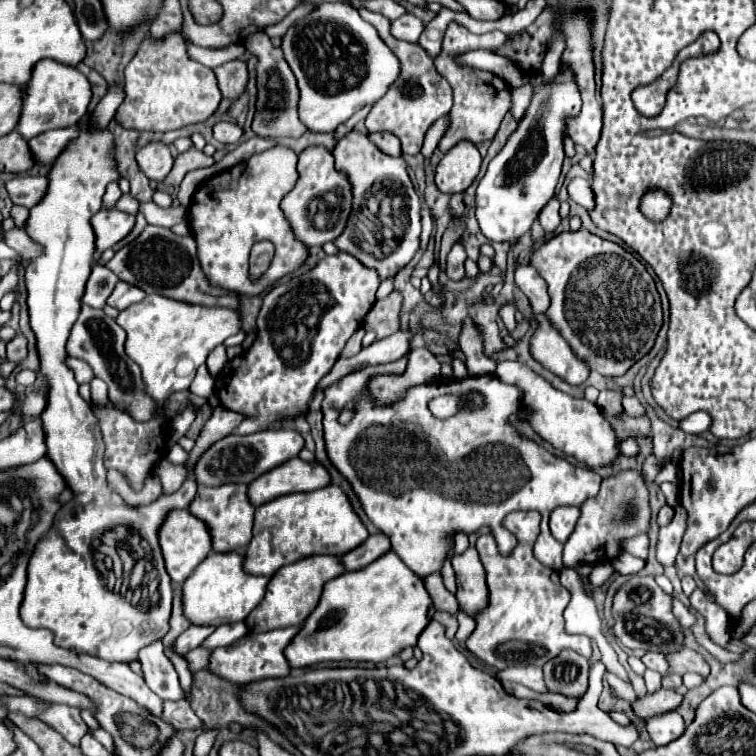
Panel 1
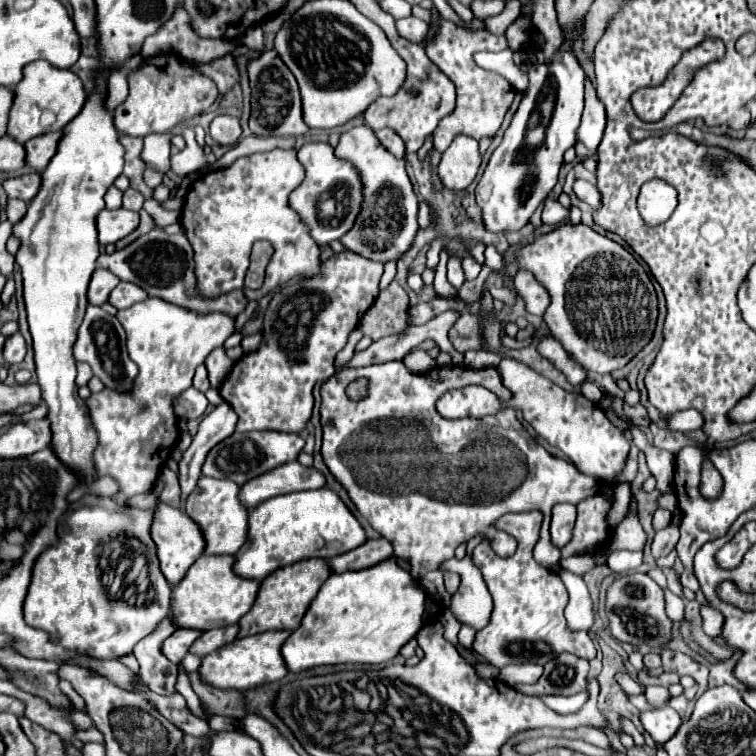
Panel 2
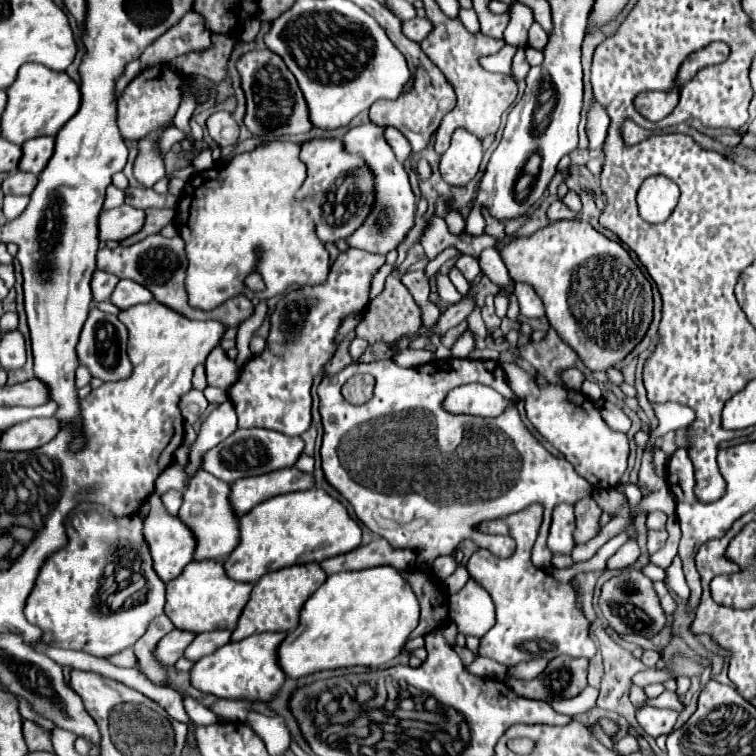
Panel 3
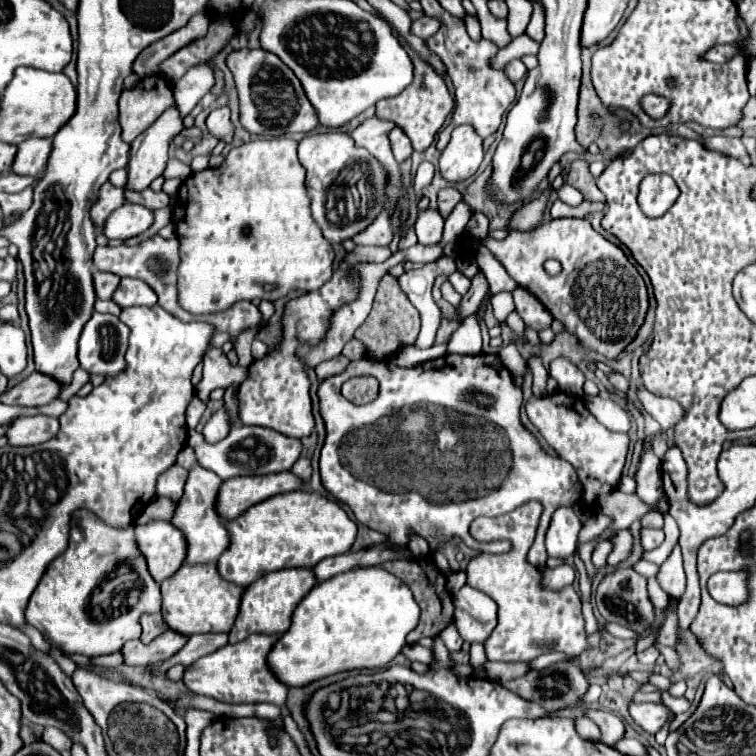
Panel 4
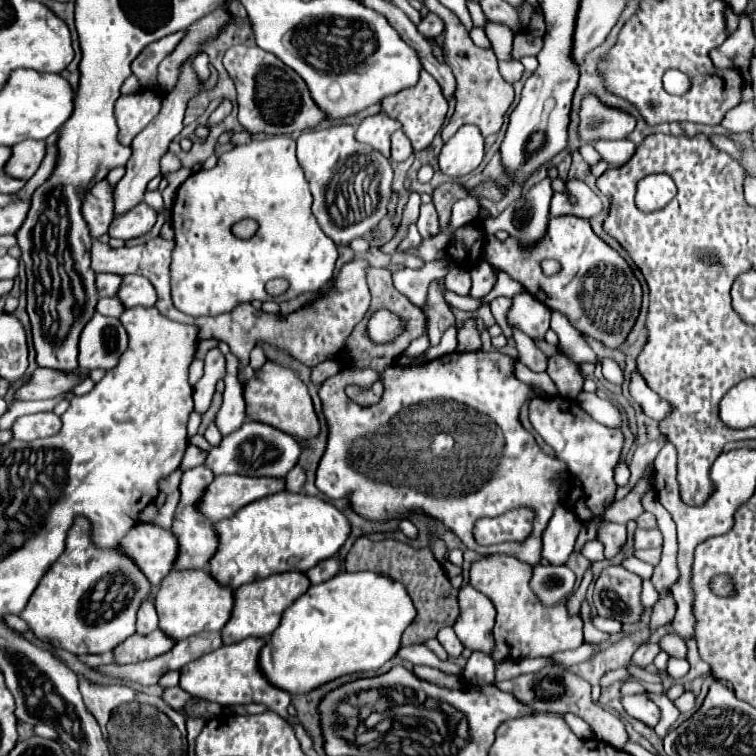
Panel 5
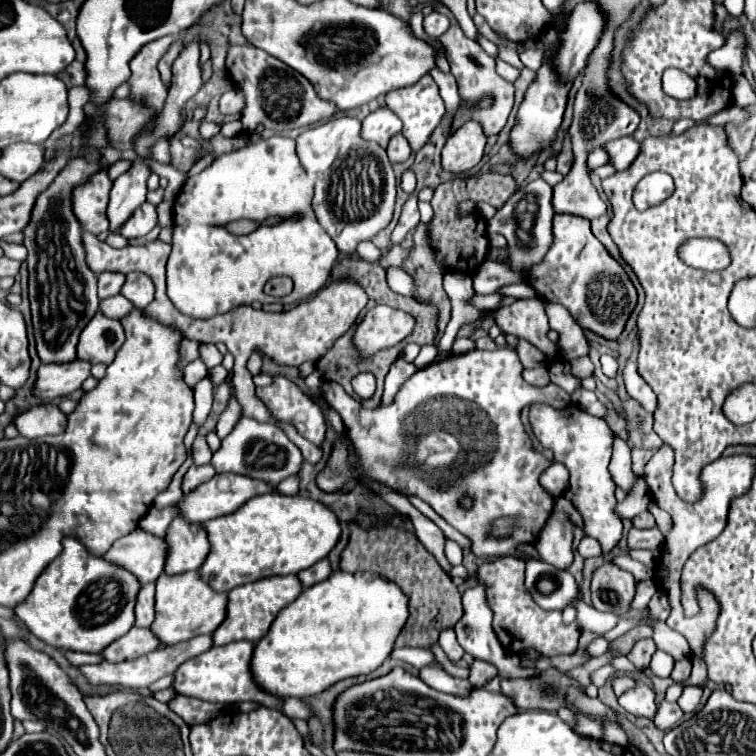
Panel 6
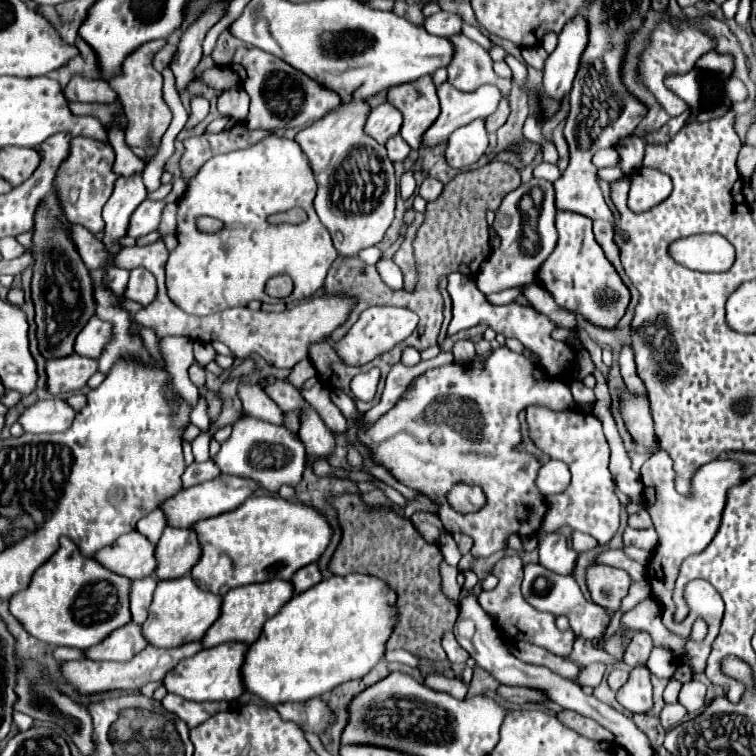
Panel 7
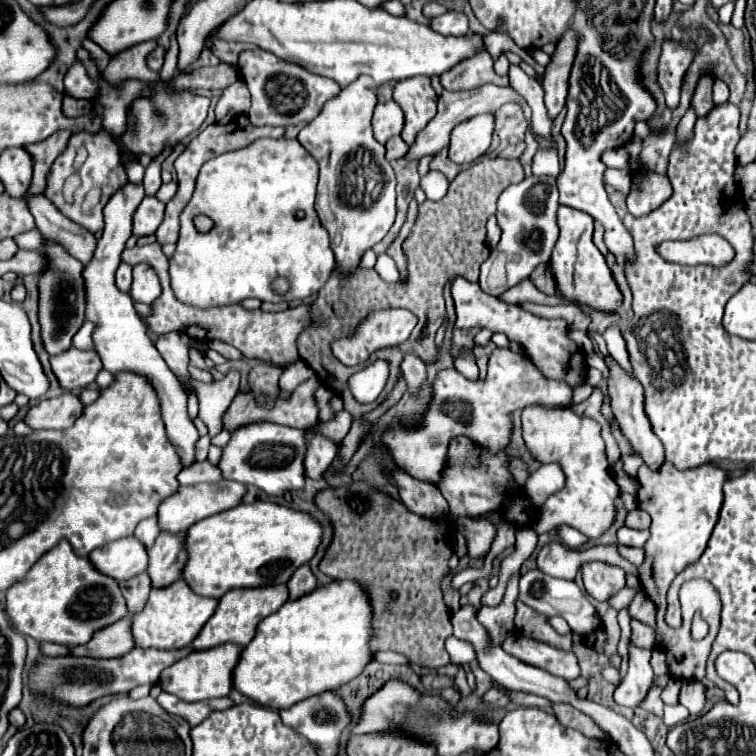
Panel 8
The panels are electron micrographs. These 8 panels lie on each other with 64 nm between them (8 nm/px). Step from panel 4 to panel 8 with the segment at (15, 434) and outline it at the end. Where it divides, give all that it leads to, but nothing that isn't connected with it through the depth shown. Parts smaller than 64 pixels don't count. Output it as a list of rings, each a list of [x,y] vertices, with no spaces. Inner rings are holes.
[[[64,392],[58,398],[44,398],[28,410],[24,422],[32,430],[64,430],[70,428],[82,412],[82,404],[74,392]]]

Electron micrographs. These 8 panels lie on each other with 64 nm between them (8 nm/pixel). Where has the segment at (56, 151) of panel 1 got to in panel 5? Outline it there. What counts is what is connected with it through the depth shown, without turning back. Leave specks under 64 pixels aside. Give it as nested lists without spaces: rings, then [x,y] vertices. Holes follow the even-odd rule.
[[[24,140],[16,146],[12,146],[12,156],[4,168],[8,176],[20,178],[20,180],[30,180],[34,172],[38,170],[40,162],[46,156],[46,142],[42,140]]]

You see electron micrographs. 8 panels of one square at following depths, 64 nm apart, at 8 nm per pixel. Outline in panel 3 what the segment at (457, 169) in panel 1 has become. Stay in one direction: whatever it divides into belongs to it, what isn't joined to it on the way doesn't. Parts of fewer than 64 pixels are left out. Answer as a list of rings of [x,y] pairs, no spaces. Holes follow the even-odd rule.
[[[460,128],[452,134],[452,144],[440,158],[440,174],[450,186],[466,186],[478,174],[480,162],[480,140],[468,130]]]

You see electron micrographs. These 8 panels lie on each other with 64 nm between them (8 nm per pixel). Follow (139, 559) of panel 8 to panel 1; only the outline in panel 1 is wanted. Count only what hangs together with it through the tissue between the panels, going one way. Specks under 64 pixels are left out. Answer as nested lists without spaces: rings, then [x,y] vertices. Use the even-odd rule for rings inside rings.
[[[188,510],[170,512],[168,520],[164,520],[160,528],[160,546],[164,554],[164,562],[168,568],[168,574],[176,586],[182,586],[184,580],[196,570],[196,566],[212,552],[212,534],[204,520],[196,518]]]

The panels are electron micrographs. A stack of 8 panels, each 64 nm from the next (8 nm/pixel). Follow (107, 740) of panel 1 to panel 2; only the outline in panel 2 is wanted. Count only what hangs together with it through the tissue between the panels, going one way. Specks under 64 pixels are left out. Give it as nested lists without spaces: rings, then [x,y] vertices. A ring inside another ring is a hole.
[[[92,727],[88,730],[77,731],[75,734],[76,738],[81,741],[97,741],[100,743],[104,742],[103,734],[96,728]]]

